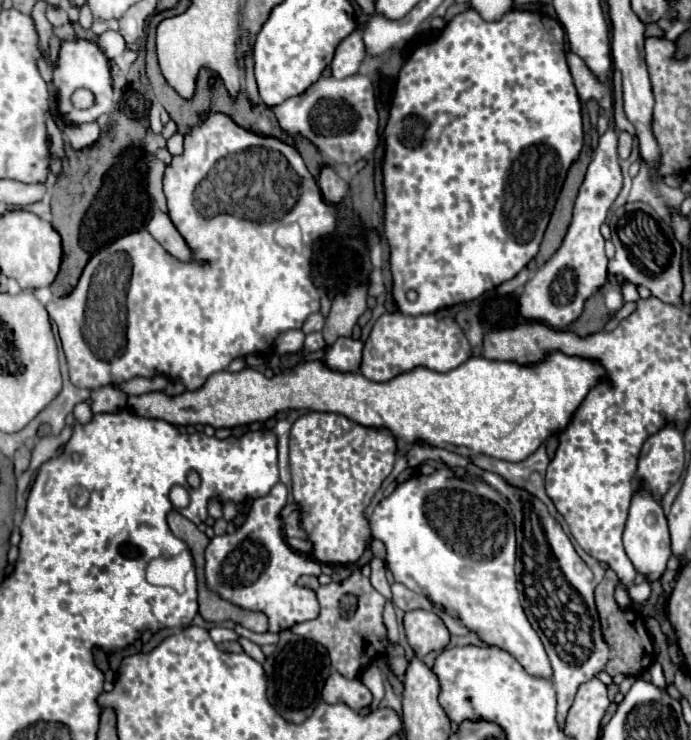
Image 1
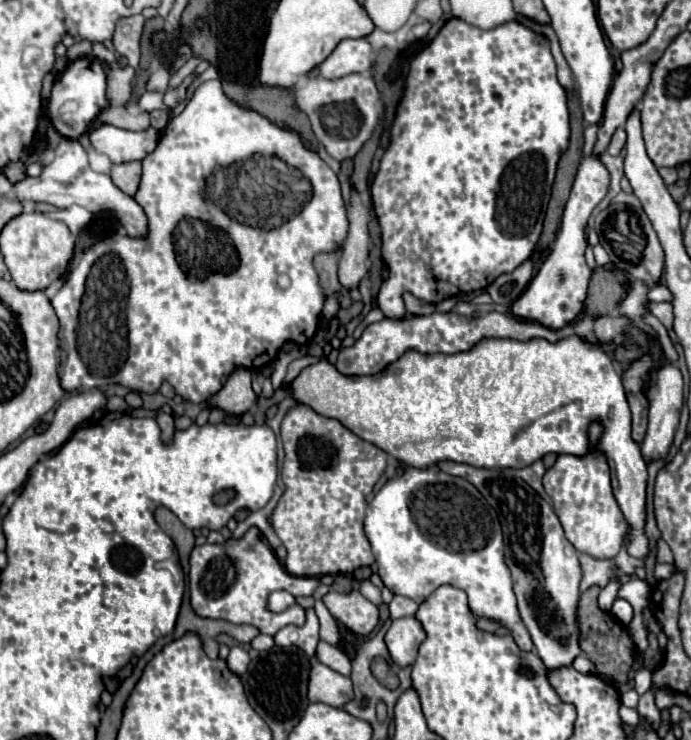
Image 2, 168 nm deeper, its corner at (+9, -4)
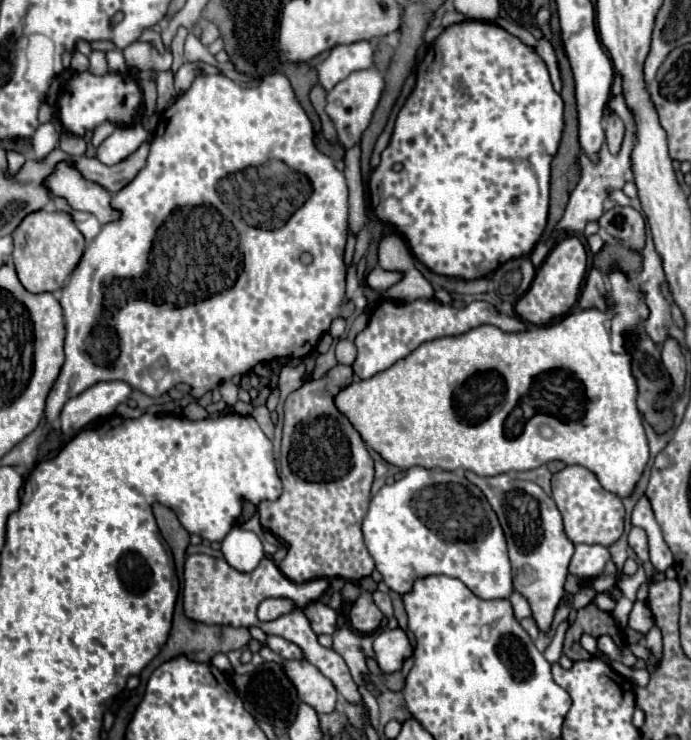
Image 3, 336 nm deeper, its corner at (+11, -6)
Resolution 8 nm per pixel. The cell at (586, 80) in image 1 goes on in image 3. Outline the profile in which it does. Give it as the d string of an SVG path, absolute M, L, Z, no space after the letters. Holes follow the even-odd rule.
M541 39L535 47L537 55L545 61L547 69L549 69L549 75L551 75L551 83L553 83L553 89L557 93L561 93L561 79L559 79L559 67L557 67L557 57L555 57L555 49L553 45L547 41L547 39Z

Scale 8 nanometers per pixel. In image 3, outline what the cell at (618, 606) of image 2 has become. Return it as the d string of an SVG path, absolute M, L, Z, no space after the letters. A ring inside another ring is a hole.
M635 601L633 611L629 615L629 627L635 631L641 631L641 635L647 635L647 631L653 627L653 615L643 601Z

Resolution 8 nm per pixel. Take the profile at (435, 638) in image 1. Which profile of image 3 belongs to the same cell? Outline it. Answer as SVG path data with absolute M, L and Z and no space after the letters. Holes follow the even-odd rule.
M387 629L377 635L373 641L375 661L383 673L395 673L401 669L403 661L411 657L413 649L403 629Z

